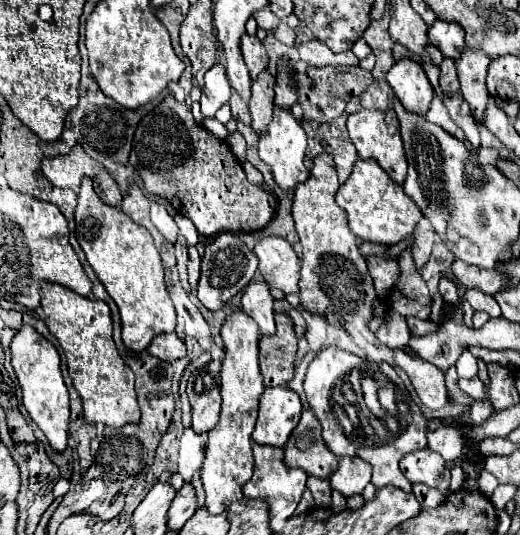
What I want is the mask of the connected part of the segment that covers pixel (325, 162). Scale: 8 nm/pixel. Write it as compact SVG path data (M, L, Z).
M327 153L313 157L309 179L295 187L293 221L299 241L303 245L301 279L299 279L301 307L311 315L321 315L331 325L343 325L351 335L351 339L361 349L367 351L371 361L375 363L385 361L391 367L401 367L409 375L421 403L429 409L441 409L443 405L447 405L447 389L445 389L443 373L435 365L419 357L411 357L405 355L405 351L391 351L383 347L367 327L367 321L373 317L371 305L377 299L377 293L373 289L373 281L369 277L365 259L359 253L355 235L347 225L347 213L335 203L337 189L339 189L339 181L337 181L335 163L333 157Z

